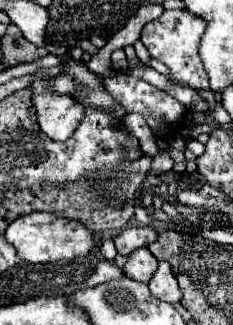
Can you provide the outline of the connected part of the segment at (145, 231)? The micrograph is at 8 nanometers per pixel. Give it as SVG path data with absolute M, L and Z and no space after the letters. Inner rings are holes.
M128 227L114 239L114 245L120 255L128 255L140 247L154 243L156 237L158 237L158 233L150 227Z

